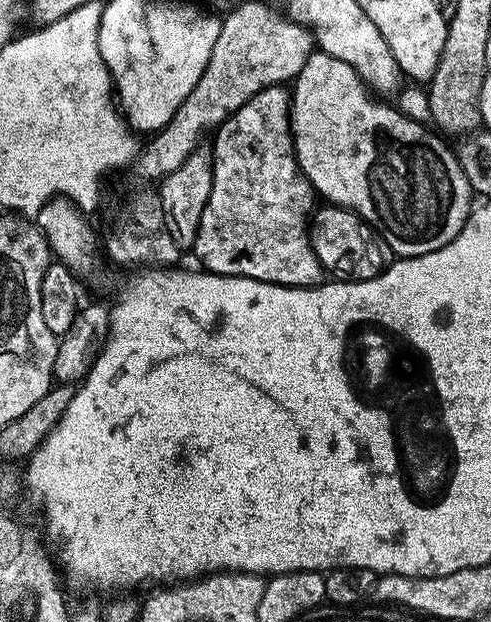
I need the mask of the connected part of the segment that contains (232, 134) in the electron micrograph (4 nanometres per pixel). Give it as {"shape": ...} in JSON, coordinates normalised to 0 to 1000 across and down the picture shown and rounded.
{"shape":[[[580,137],[538,141],[521,154],[513,154],[513,161],[505,161],[505,167],[491,170],[458,199],[446,203],[434,217],[436,281],[432,283],[430,314],[424,315],[422,331],[413,334],[413,352],[407,354],[405,376],[399,379],[391,397],[391,408],[397,408],[420,426],[413,429],[426,439],[470,441],[483,447],[511,447],[532,453],[552,453],[564,460],[644,460],[658,452],[660,436],[631,391],[631,365],[627,362],[627,352],[644,331],[644,323],[640,325],[644,307],[615,280],[599,249],[599,220],[591,211],[591,154],[593,146]]]}

